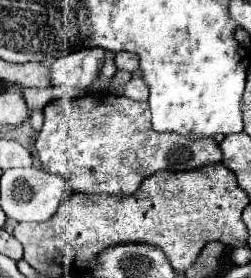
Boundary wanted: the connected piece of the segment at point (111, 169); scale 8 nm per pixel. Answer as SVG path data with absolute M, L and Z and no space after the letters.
M93 93L77 99L55 99L45 107L45 123L35 149L41 169L65 179L67 195L117 195L137 193L143 179L157 171L197 169L221 161L221 149L213 137L191 139L179 133L157 133L151 127L147 101L133 101L109 93Z

